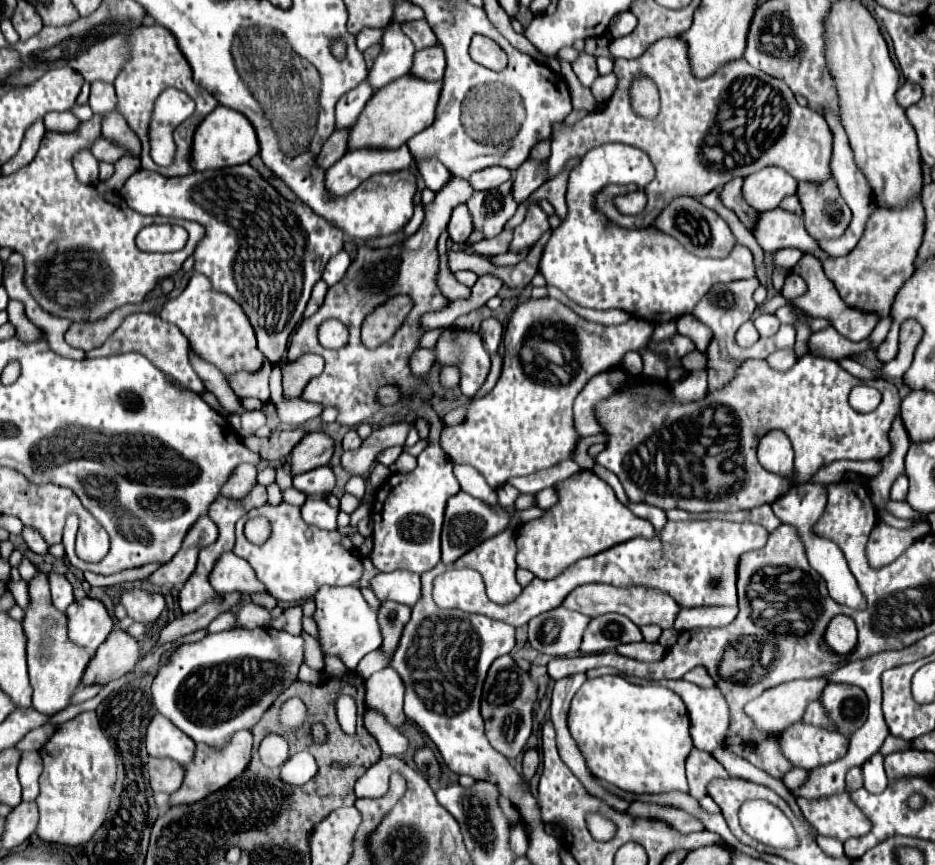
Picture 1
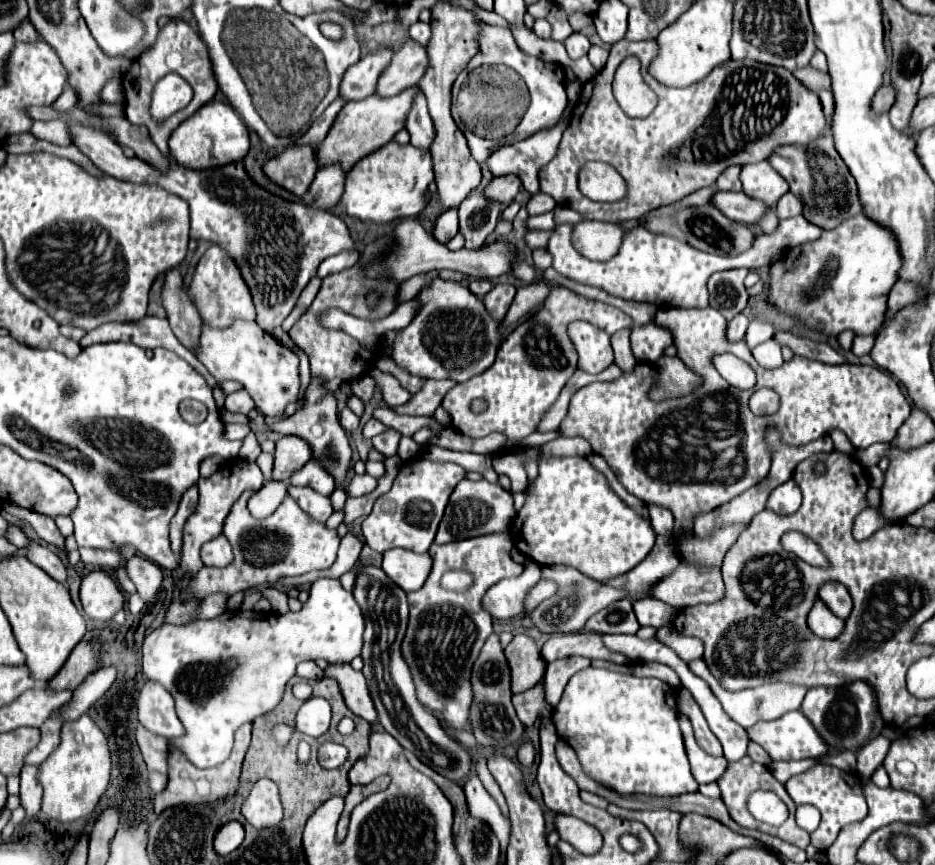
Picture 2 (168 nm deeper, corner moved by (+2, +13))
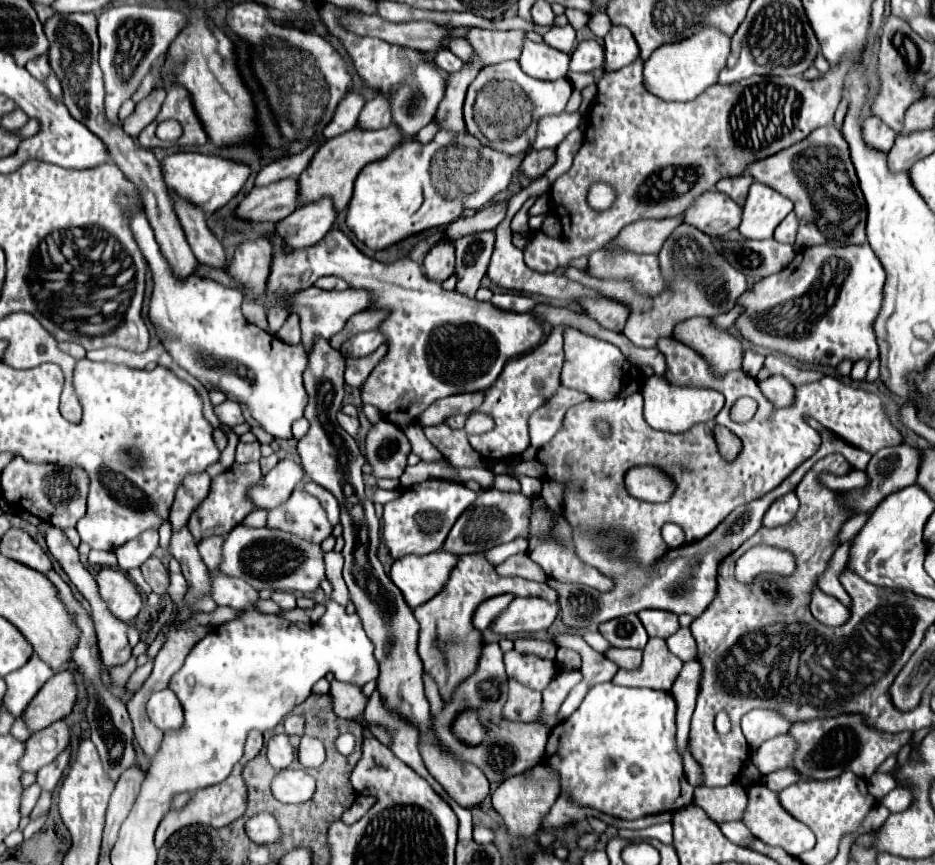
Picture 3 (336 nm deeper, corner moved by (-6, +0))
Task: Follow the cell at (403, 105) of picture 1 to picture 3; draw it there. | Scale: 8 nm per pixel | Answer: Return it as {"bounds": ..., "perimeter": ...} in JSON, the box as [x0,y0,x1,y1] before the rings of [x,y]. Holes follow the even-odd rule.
{"bounds":[298,123,402,211],"perimeter":[[[394,123],[390,127],[378,129],[378,131],[352,129],[348,133],[342,133],[340,137],[326,139],[320,145],[320,149],[316,151],[316,155],[312,157],[310,165],[298,177],[298,203],[308,205],[308,203],[320,201],[324,197],[330,197],[336,211],[346,209],[352,199],[354,181],[356,181],[358,173],[362,171],[362,167],[372,161],[378,161],[380,157],[390,153],[390,149],[394,149],[400,141],[402,141],[400,129]]]}

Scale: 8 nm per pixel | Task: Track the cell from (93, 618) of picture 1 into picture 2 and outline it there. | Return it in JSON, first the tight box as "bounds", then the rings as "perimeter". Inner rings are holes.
{"bounds":[80,572,124,622],"perimeter":[[[90,572],[88,576],[82,578],[80,602],[82,602],[86,618],[90,618],[92,622],[102,622],[102,620],[110,622],[114,614],[124,606],[124,592],[118,590],[118,584],[106,572]]]}

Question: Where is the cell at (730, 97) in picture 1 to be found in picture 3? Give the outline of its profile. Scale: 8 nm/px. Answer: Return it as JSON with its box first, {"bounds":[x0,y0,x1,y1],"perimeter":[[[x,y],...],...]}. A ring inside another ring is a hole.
{"bounds":[522,55,852,273],"perimeter":[[[846,55],[814,81],[808,81],[804,77],[756,75],[744,81],[736,81],[734,85],[712,85],[694,101],[686,103],[668,103],[648,93],[642,87],[642,59],[636,59],[632,65],[620,71],[604,73],[598,81],[596,103],[590,109],[590,127],[584,133],[584,145],[576,153],[574,165],[564,175],[560,175],[550,189],[552,203],[562,225],[562,235],[554,239],[544,235],[541,230],[534,231],[532,239],[522,249],[526,265],[540,273],[552,273],[558,267],[568,267],[572,259],[582,255],[588,257],[590,253],[604,249],[612,239],[618,237],[622,227],[638,219],[676,217],[684,213],[696,195],[714,189],[718,179],[744,175],[750,161],[770,157],[772,153],[778,153],[796,141],[802,141],[814,129],[832,125],[832,117],[844,89],[844,75],[848,73],[850,65],[852,59]],[[598,181],[608,183],[616,191],[614,203],[604,211],[592,209],[586,201],[590,185]]]}

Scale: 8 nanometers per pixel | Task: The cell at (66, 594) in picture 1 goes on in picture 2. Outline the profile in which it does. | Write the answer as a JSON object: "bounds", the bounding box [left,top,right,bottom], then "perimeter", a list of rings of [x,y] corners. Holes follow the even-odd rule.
{"bounds":[26,542,68,582],"perimeter":[[[30,542],[26,546],[28,550],[28,560],[32,560],[36,566],[40,566],[48,576],[52,576],[56,582],[66,582],[68,580],[68,574],[66,574],[66,566],[62,564],[62,560],[48,548],[36,544],[36,542]]]}

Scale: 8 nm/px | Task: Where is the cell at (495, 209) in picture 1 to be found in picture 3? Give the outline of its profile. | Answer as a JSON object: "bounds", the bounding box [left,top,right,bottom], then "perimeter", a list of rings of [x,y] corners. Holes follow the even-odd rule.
{"bounds":[454,231,494,297],"perimeter":[[[494,231],[476,233],[472,237],[462,237],[454,243],[456,247],[456,291],[474,297],[480,287],[482,277],[486,275],[492,245],[494,245]]]}

